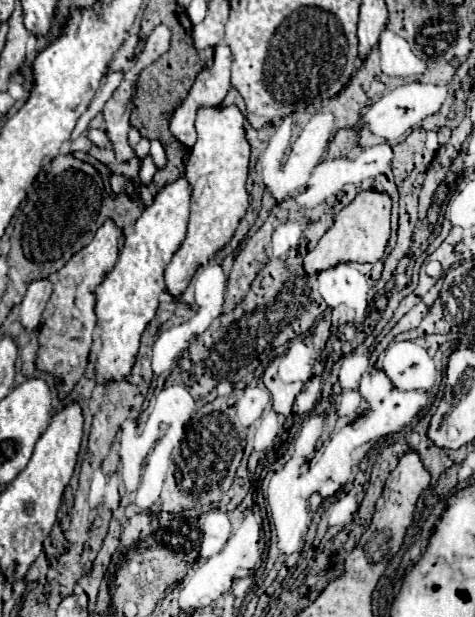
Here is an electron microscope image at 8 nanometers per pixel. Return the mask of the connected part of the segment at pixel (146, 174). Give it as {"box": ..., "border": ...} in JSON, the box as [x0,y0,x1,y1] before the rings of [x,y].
{"box":[140,155,156,185],"border":[[[146,155],[142,159],[142,165],[140,165],[140,181],[144,185],[148,185],[152,181],[152,175],[156,173],[156,165],[154,165],[154,159],[150,155]]]}

